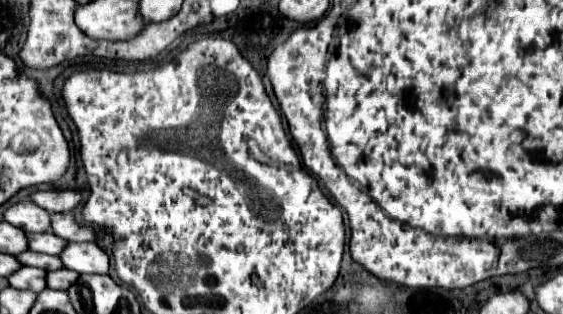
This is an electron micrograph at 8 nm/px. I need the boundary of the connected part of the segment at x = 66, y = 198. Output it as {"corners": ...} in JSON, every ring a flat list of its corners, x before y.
{"corners":[[39,191,33,195,33,201,49,209,51,213,61,213,61,211,73,211,81,203,81,193,77,191]]}

